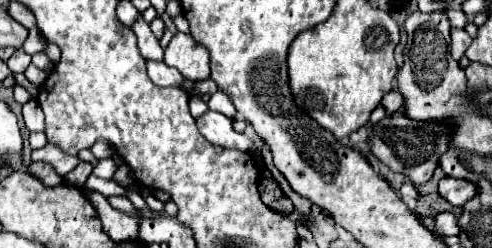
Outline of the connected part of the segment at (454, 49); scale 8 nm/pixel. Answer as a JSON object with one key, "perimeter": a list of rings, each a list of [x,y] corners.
{"perimeter":[[[452,30],[452,44],[450,44],[450,52],[454,60],[460,60],[464,56],[464,52],[468,50],[468,46],[472,44],[472,38],[466,30]]]}

